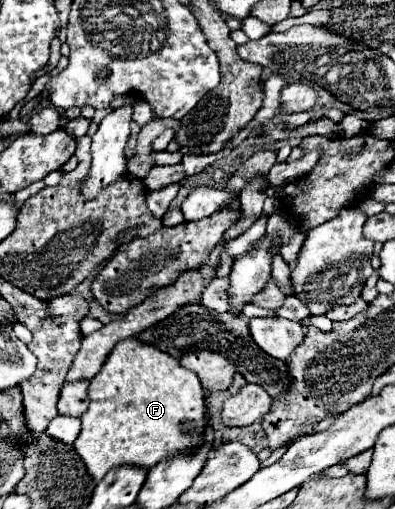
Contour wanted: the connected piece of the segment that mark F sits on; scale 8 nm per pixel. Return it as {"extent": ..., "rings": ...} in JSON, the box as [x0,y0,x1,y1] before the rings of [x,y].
{"extent":[75,339,207,483],"rings":[[[137,339],[119,341],[103,363],[101,371],[91,379],[89,385],[89,409],[81,417],[83,427],[79,437],[75,439],[75,451],[83,459],[89,475],[99,483],[107,471],[133,465],[143,467],[145,471],[153,469],[161,459],[171,457],[175,453],[191,453],[197,451],[203,443],[207,429],[207,405],[205,391],[195,373],[183,369],[175,357],[161,353],[155,347],[149,347]]]}

